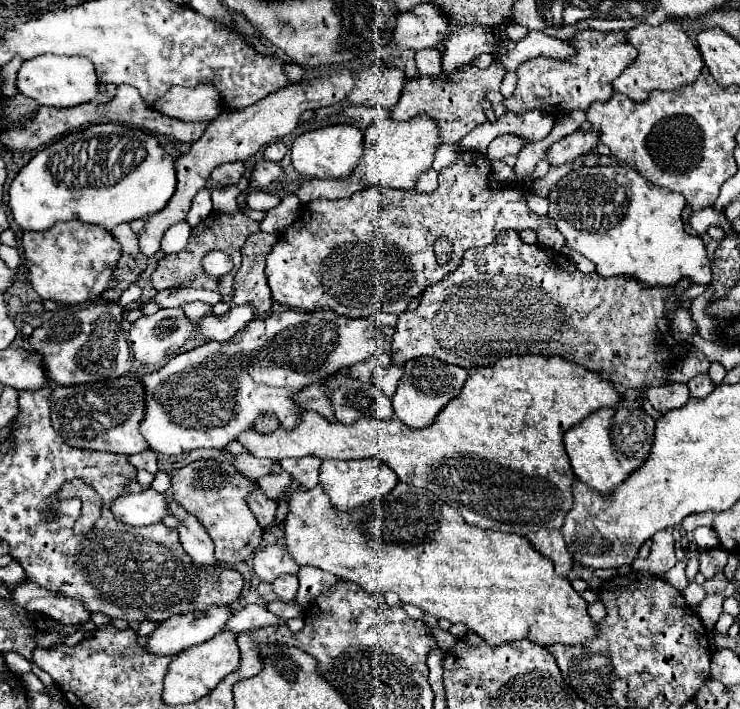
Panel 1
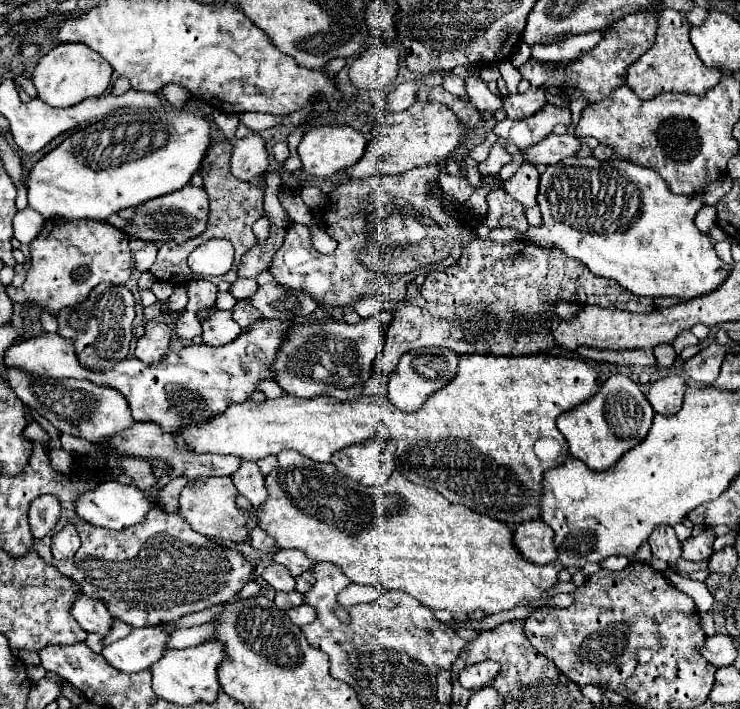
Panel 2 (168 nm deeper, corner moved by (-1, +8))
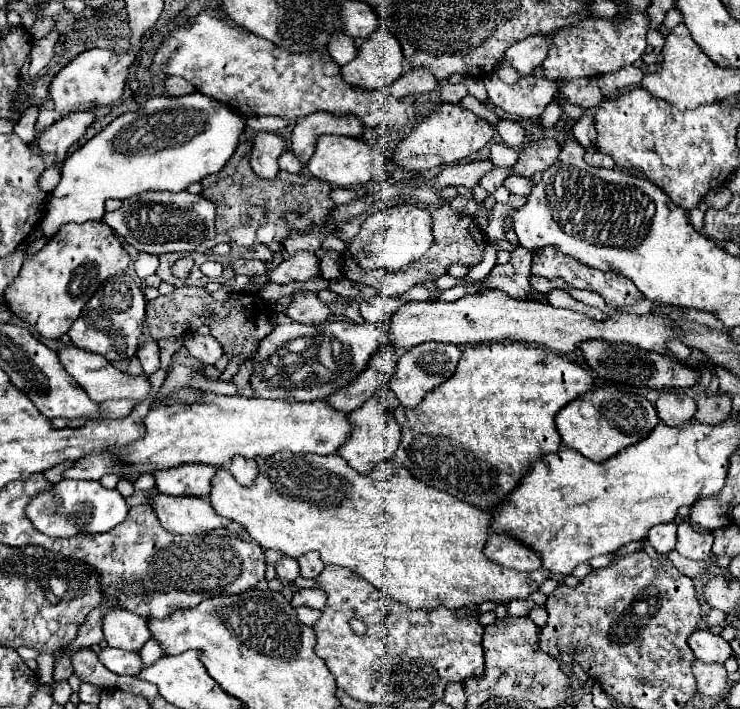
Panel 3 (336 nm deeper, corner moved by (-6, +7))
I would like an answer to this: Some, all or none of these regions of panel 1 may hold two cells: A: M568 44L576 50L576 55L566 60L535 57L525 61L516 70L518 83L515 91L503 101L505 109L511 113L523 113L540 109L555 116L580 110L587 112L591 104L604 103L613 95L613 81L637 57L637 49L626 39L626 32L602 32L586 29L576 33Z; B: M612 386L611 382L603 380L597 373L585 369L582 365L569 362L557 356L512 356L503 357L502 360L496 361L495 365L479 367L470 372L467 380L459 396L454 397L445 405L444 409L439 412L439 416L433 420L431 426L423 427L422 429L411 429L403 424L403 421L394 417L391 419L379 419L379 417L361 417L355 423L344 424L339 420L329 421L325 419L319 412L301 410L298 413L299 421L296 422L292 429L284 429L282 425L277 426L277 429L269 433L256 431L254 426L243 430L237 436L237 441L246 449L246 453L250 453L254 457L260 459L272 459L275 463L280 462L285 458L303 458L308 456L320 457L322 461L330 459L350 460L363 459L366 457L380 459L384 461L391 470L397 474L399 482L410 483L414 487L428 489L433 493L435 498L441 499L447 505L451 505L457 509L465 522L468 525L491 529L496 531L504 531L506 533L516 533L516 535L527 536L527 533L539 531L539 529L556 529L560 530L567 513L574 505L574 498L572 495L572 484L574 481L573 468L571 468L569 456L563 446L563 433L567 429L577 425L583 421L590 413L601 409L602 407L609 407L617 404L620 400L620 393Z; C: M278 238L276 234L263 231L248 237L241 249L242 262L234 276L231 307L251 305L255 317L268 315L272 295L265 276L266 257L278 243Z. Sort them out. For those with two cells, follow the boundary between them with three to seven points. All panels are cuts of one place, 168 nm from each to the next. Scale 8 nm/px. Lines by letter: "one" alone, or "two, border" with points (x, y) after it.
A: one
B: one
C: one

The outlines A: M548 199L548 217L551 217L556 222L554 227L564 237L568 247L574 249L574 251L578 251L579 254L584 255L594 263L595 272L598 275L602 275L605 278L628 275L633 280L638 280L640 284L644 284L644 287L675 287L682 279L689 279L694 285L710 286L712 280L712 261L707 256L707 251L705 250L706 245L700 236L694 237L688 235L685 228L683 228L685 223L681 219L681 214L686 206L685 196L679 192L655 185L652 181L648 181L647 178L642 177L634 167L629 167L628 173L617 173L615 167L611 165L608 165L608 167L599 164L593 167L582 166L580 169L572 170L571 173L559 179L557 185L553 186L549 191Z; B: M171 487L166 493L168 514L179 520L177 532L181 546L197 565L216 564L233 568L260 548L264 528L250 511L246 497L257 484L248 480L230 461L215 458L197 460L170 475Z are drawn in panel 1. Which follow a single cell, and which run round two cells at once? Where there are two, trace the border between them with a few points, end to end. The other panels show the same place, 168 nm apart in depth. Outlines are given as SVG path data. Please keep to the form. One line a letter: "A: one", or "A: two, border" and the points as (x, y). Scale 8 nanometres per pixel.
A: one
B: two, border (169, 493), (204, 528), (212, 540), (213, 553), (218, 563)

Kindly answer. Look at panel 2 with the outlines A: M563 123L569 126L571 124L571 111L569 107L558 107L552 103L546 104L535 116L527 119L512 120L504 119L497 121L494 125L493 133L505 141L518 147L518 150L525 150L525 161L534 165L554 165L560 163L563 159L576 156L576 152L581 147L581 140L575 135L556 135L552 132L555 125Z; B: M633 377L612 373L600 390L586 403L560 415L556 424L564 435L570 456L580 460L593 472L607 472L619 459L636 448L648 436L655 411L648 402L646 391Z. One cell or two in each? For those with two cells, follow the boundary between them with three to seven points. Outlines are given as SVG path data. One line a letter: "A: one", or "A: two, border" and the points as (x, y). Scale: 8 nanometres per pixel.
A: two, border (552, 133), (547, 134), (525, 150)
B: one

